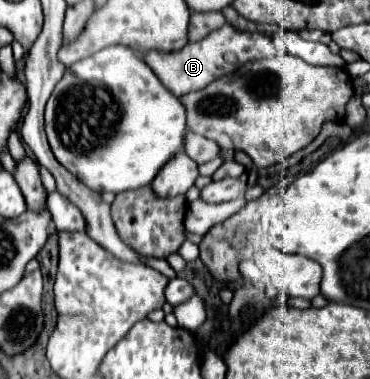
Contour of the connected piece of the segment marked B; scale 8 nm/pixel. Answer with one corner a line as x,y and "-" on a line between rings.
225,24
219,30
207,34
203,40
185,44
181,50
173,50
173,52
149,50
143,54
143,62
155,72
155,76
163,82
163,86
179,98
191,90
205,88
211,80
225,76
227,72
233,72
235,68
239,68
239,64
245,64
247,60
273,56
273,54
275,48
269,36
259,32
241,32

